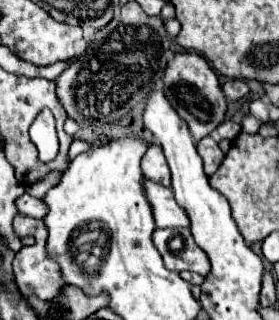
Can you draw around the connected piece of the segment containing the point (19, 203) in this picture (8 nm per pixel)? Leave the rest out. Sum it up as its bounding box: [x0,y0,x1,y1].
[16,193,46,219]

